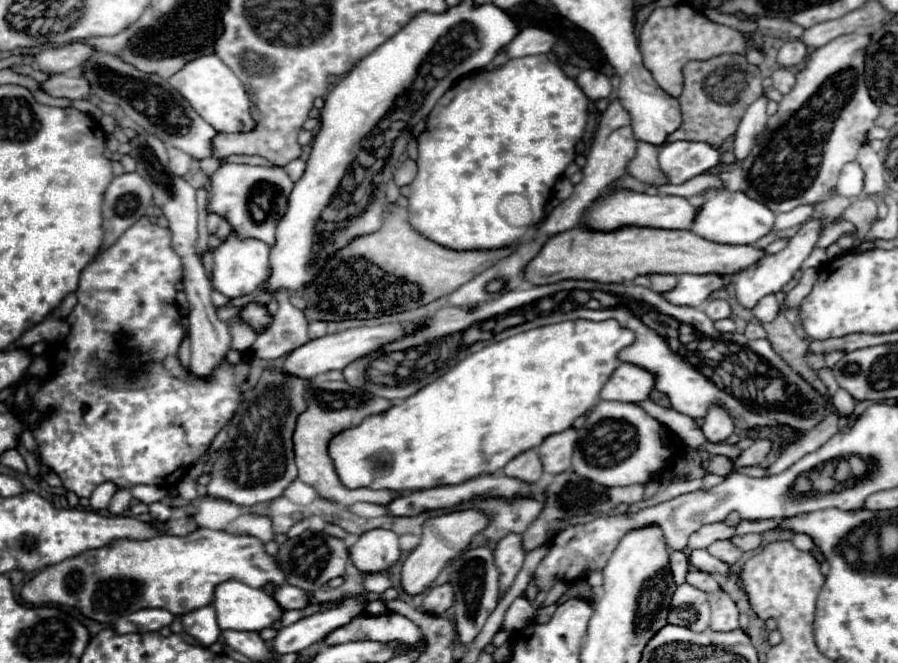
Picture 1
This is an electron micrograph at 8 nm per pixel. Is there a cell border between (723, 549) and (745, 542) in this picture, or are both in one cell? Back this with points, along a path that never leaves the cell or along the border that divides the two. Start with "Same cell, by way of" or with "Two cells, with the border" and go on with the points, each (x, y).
Two cells, with the border (729, 539), (729, 542), (732, 542), (735, 546), (737, 546), (739, 550), (742, 550), (745, 553), (745, 555)

